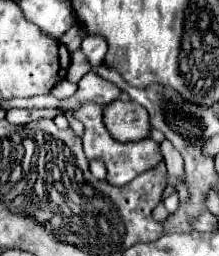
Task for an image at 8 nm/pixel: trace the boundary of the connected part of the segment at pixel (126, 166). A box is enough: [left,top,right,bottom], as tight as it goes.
[75,105,161,185]

